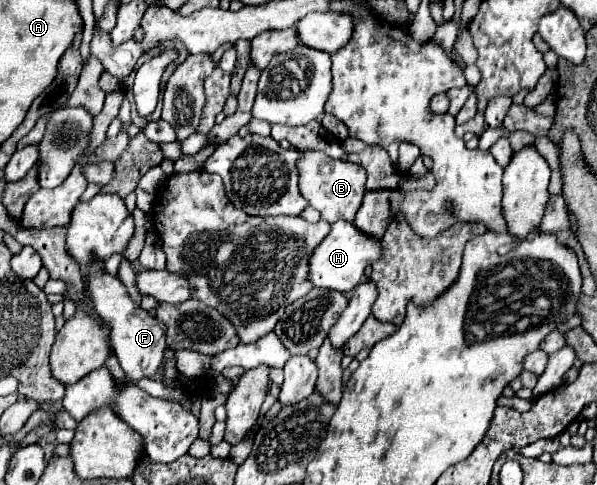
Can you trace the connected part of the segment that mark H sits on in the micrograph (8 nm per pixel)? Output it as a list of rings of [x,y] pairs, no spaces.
[[[338,220],[332,224],[330,234],[312,252],[308,280],[316,288],[328,288],[328,290],[340,290],[340,292],[354,290],[360,284],[364,268],[374,260],[378,260],[378,256],[382,256],[380,240],[370,240],[370,236],[356,232],[354,224],[346,224]]]

